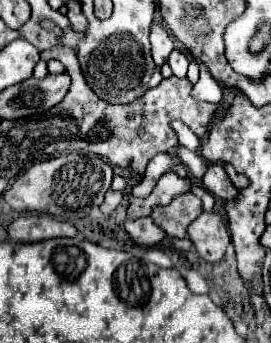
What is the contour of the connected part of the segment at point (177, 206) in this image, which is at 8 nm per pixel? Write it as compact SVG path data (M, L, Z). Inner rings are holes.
M181 195L175 197L171 201L171 205L155 205L153 207L153 221L167 233L173 237L185 237L187 235L187 227L203 213L203 205L201 199L197 199L195 195Z

